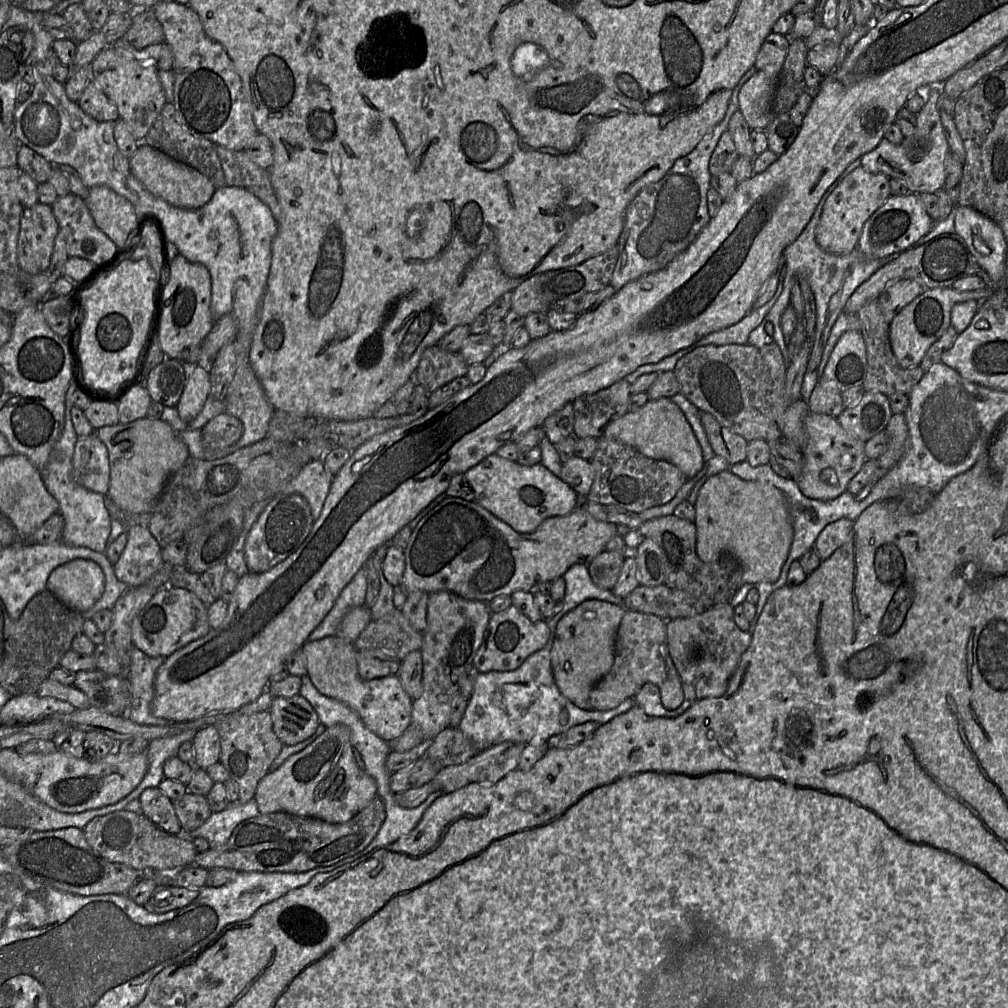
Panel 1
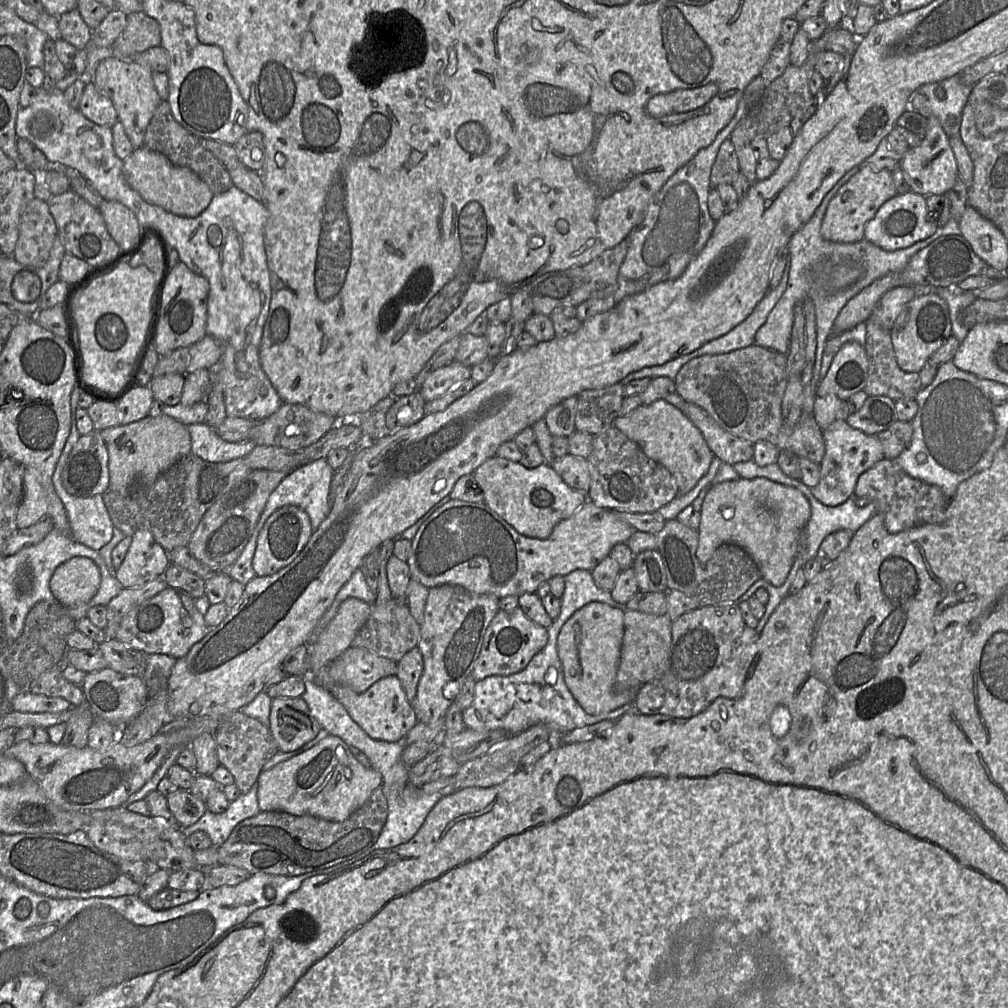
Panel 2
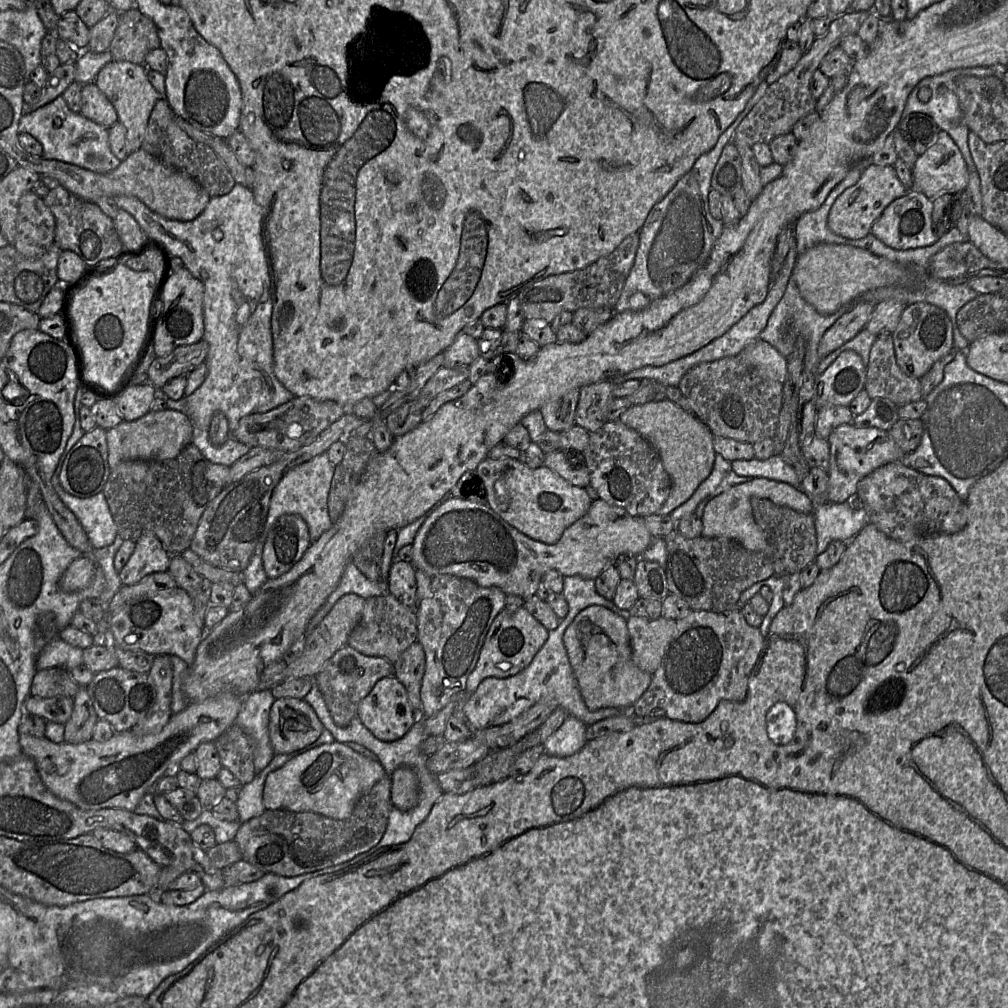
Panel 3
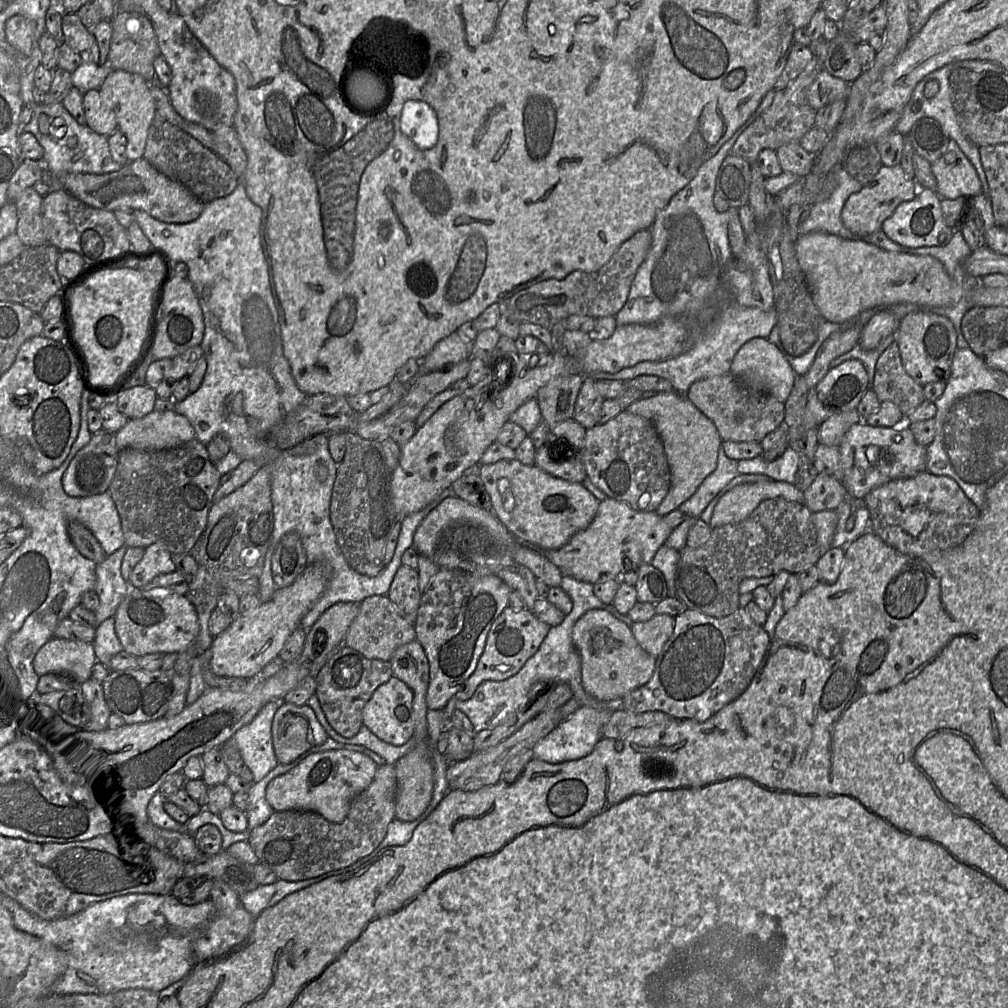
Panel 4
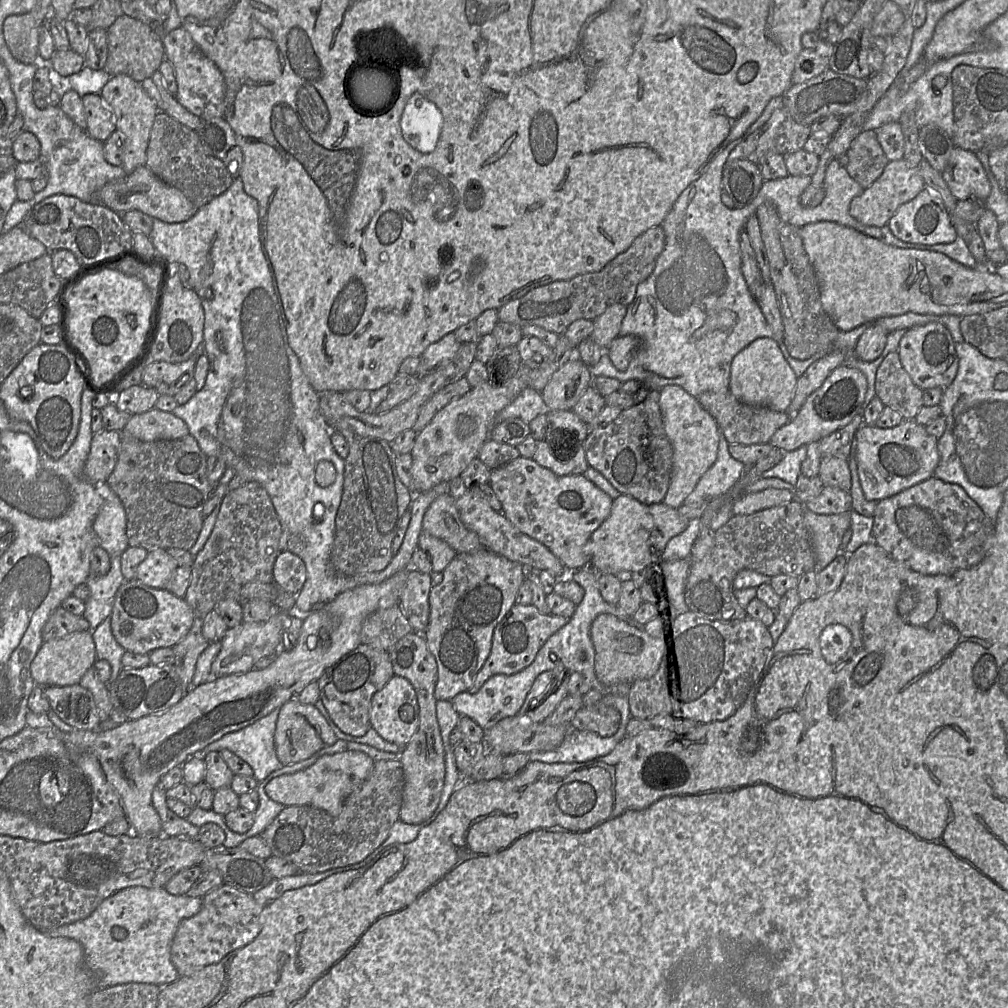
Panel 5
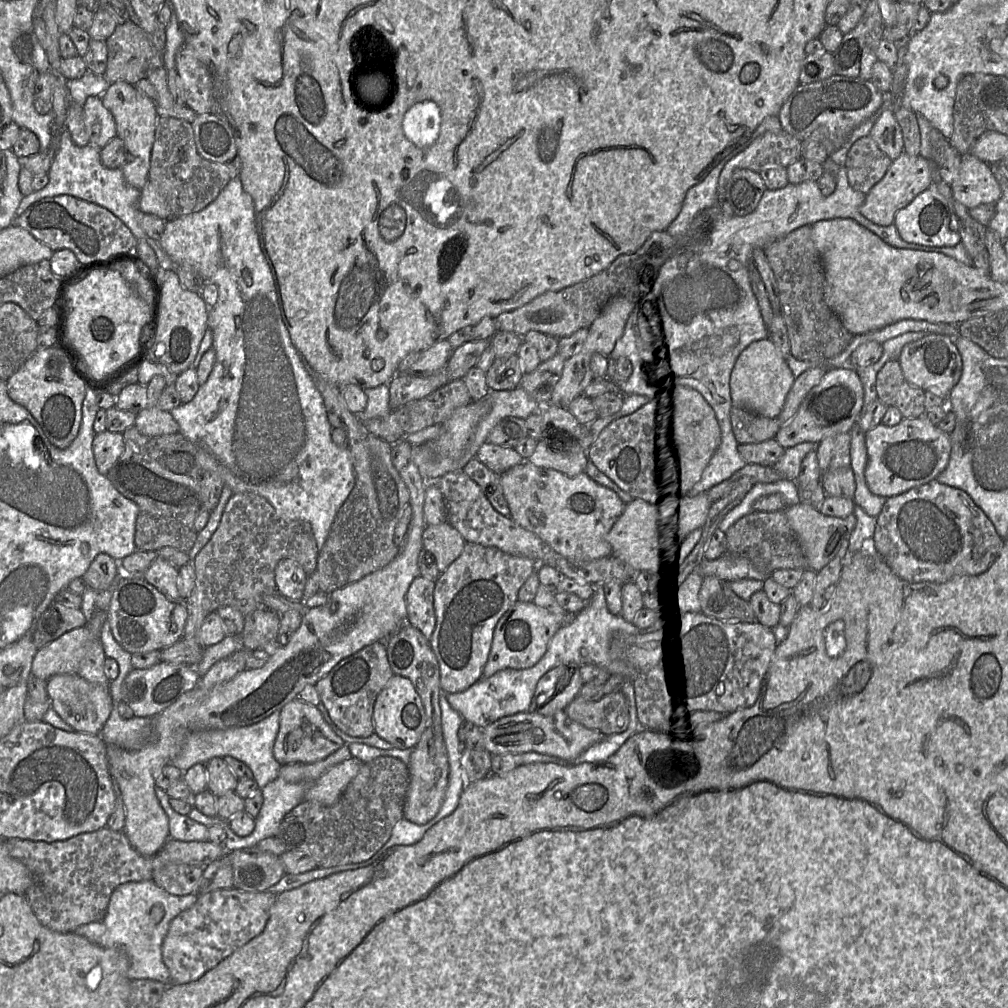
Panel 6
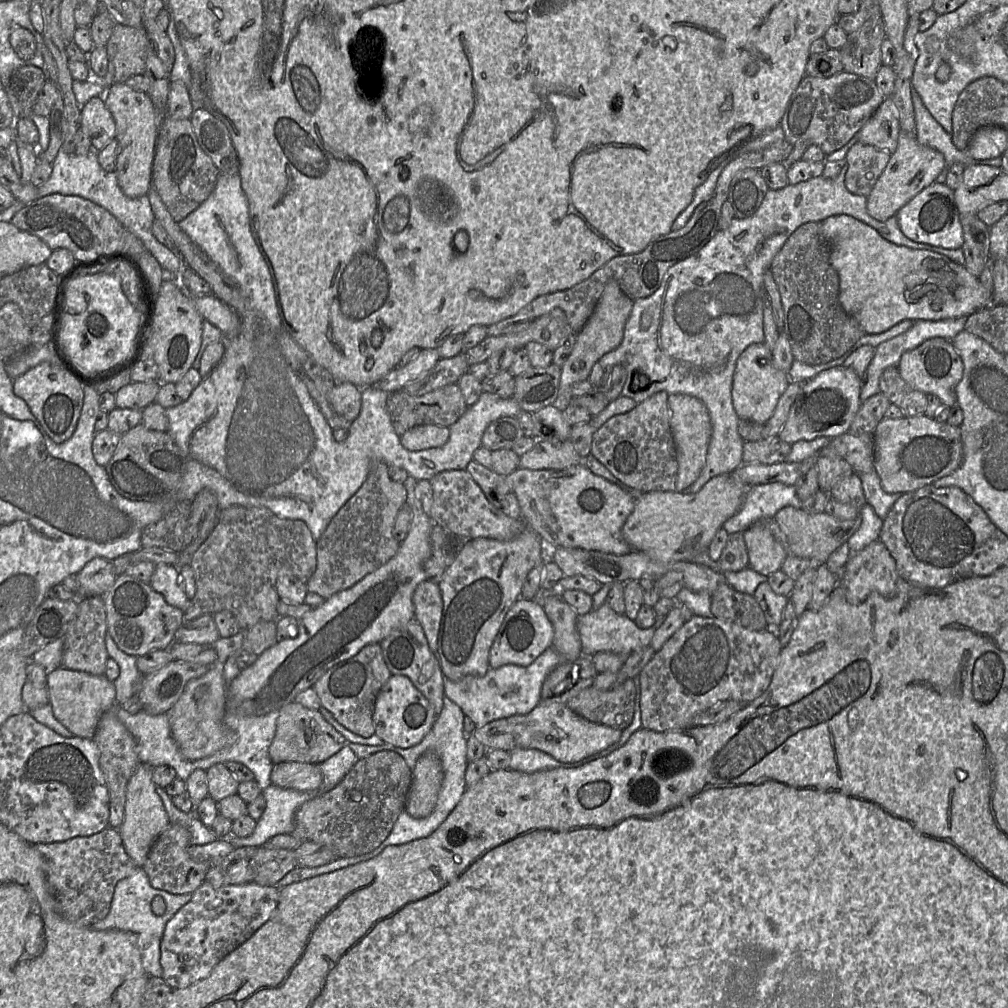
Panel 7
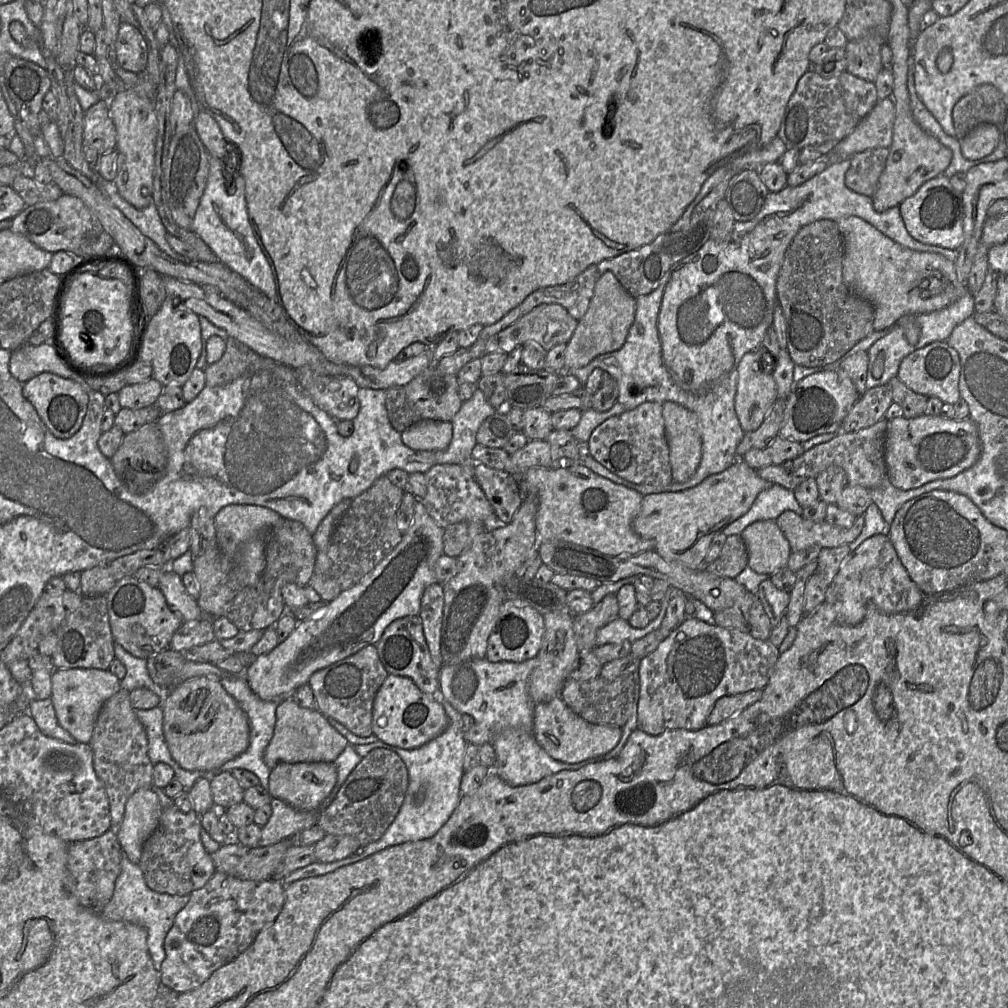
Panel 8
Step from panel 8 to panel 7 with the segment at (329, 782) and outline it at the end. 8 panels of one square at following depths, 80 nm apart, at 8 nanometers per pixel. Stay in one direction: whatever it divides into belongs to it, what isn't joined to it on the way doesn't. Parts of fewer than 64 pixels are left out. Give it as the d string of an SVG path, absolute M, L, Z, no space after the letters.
M280 762L271 772L273 785L297 791L319 791L323 775L319 764L303 762Z

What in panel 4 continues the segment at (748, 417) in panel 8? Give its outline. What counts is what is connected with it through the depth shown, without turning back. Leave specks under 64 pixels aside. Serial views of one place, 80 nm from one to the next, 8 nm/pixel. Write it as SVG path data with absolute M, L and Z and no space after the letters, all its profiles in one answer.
M753 338L745 343L734 357L731 374L750 390L771 395L783 403L789 397L796 379L793 367L767 338Z

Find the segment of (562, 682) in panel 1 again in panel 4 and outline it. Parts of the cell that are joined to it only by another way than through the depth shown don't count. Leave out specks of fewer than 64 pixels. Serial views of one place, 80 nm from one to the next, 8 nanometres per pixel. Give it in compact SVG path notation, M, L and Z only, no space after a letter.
M603 609L584 613L572 630L572 641L581 657L582 684L588 694L599 701L617 703L631 691L645 685L653 675L656 658L646 652L635 639L630 625Z

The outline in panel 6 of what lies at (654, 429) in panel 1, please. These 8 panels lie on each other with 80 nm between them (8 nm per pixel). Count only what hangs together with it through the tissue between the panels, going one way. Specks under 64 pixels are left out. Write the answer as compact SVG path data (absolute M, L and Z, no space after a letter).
M674 388L667 392L669 422L677 450L677 477L671 499L687 500L721 442L721 430L716 415L706 400L696 391Z

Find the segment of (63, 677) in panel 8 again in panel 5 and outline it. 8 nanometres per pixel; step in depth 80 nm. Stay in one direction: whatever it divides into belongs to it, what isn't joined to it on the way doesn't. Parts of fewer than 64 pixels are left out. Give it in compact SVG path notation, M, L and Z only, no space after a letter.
M80 683L44 687L51 709L75 730L98 730L100 718L93 694Z

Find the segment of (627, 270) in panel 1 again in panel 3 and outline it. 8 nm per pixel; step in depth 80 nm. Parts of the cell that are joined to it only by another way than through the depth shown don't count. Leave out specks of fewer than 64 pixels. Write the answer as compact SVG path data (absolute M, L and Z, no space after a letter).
M761 83L735 121L720 135L716 145L701 155L669 193L651 209L639 231L639 247L621 295L614 307L615 313L638 311L654 300L668 295L686 285L708 262L712 249L721 236L724 223L715 219L709 210L709 192L715 166L741 121L765 94L768 84Z

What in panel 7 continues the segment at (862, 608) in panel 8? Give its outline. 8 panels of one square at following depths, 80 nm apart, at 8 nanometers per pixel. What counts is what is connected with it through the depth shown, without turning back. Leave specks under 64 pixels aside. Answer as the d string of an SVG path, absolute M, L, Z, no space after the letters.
M878 539L850 555L839 575L839 585L844 588L847 601L858 605L863 603L872 592L877 592L886 598L894 597L898 592L897 582L899 579L902 578L898 574L894 558Z

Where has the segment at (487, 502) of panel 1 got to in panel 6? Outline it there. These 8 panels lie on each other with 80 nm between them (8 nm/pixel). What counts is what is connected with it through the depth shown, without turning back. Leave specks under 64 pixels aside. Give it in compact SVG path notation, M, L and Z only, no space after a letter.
M528 459L500 475L510 517L534 533L555 553L574 561L590 561L612 555L606 535L623 511L625 503L610 489L596 483L584 472L568 476L537 467Z

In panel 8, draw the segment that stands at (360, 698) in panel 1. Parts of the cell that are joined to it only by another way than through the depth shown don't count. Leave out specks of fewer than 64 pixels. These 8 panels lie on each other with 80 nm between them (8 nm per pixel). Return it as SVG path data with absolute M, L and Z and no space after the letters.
M389 674L373 703L373 734L386 744L402 749L421 747L440 735L448 726L441 700L422 692L408 677Z

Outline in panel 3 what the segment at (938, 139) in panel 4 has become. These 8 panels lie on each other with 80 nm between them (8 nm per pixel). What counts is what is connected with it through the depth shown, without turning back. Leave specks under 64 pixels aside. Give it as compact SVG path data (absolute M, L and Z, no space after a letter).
M912 113L901 118L897 131L902 134L918 155L922 155L936 143L941 129L930 116Z

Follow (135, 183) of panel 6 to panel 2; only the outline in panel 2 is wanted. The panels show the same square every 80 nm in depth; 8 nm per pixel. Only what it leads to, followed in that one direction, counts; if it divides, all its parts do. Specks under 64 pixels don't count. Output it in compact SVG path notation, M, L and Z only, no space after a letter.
M113 55L99 62L92 74L92 81L98 90L112 101L118 121L123 124L133 148L144 146L146 129L162 101L154 86L151 69L136 59Z

